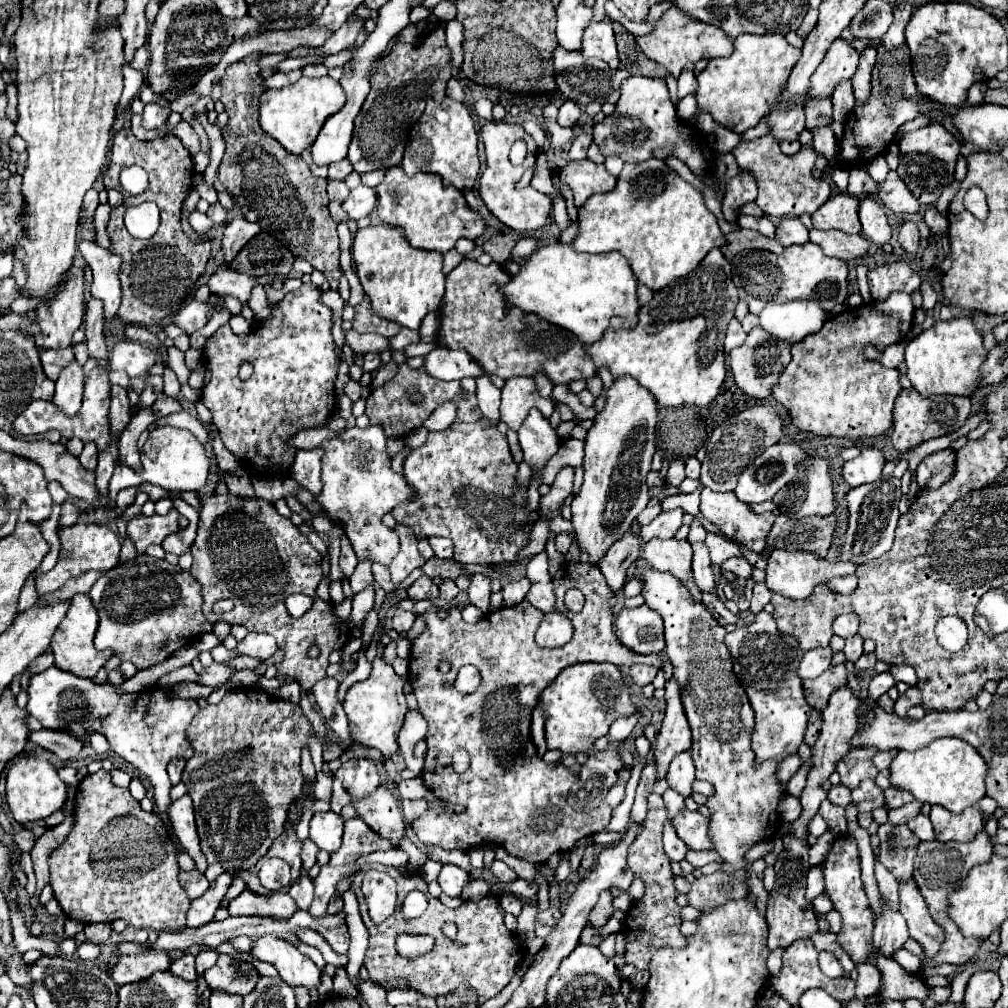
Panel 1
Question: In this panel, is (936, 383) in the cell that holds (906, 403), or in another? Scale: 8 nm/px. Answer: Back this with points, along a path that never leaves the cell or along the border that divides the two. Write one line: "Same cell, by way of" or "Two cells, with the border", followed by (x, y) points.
Two cells, with the border (912, 388), (916, 389), (916, 391), (918, 391), (918, 393), (925, 398), (936, 395), (955, 395), (970, 398)

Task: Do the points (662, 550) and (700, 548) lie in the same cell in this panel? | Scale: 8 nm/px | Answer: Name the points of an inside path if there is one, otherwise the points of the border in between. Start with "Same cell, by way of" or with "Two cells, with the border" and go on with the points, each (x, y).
Two cells, with the border (691, 544), (693, 549), (692, 571), (694, 581), (698, 584), (698, 587), (703, 592)

